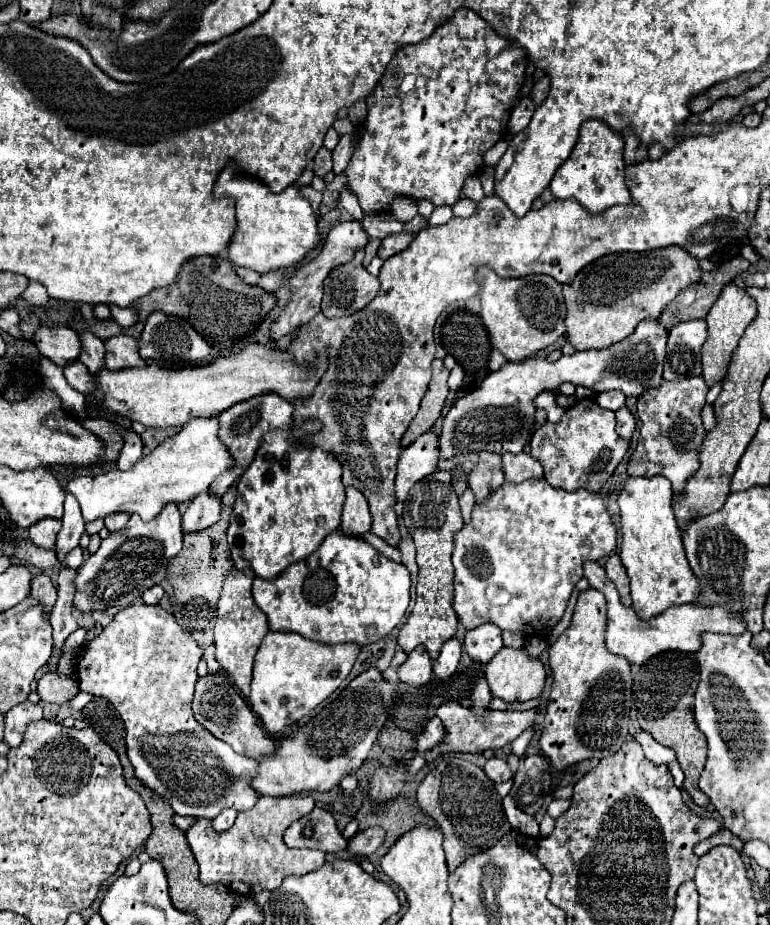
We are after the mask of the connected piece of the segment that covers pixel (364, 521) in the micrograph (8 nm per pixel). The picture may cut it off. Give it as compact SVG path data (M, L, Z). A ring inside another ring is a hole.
M345 489L345 505L341 513L341 531L347 535L361 535L371 529L371 513L365 495L355 489Z

